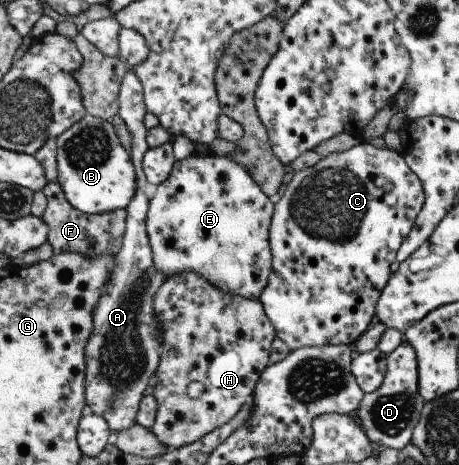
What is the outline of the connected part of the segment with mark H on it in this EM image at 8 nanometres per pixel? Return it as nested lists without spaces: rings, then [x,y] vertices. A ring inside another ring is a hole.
[[[193,271],[169,276],[159,287],[153,302],[156,319],[160,320],[162,328],[162,345],[156,370],[159,381],[153,392],[158,409],[151,430],[165,448],[178,449],[227,424],[252,400],[256,382],[267,365],[271,364],[269,354],[276,332],[259,299],[248,299],[220,290]],[[193,382],[204,386],[201,396],[197,398],[189,396],[189,384]]]

